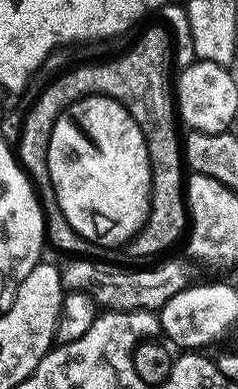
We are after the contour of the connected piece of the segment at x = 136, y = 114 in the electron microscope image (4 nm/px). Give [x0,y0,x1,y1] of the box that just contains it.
[16,26,188,257]

